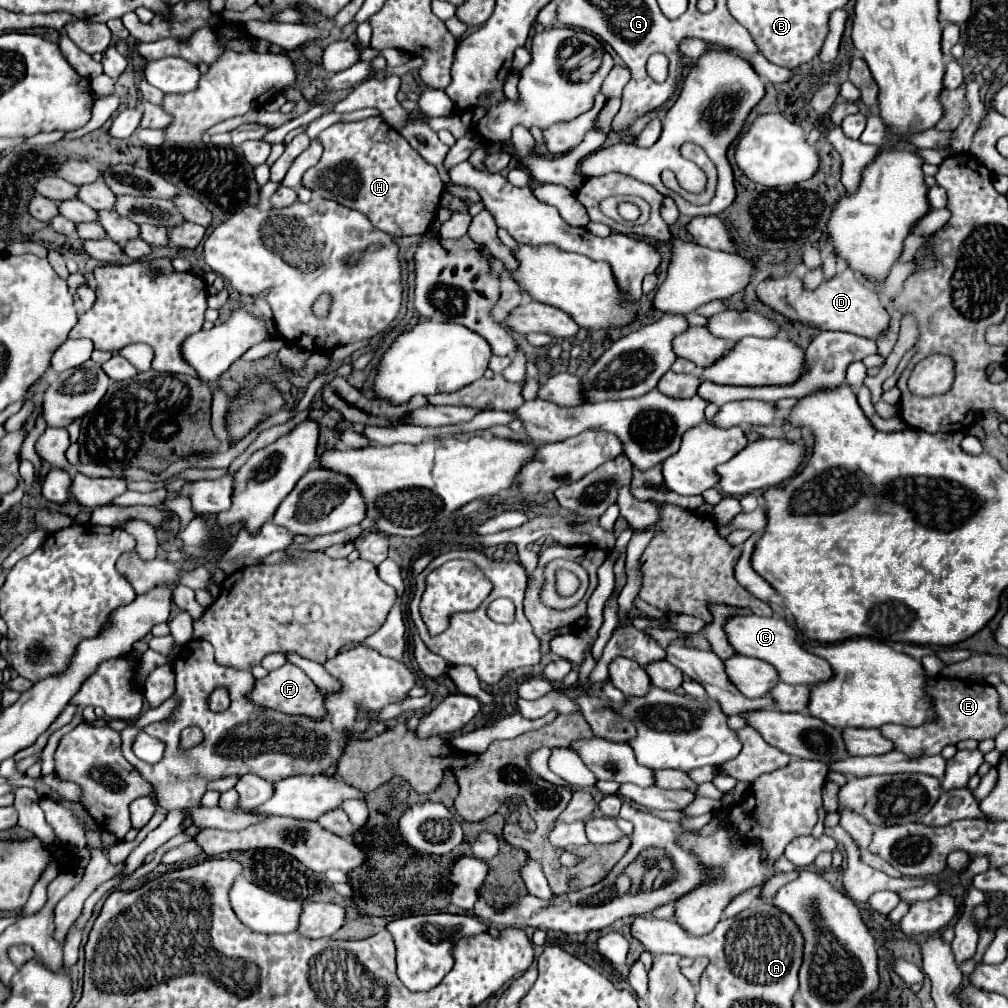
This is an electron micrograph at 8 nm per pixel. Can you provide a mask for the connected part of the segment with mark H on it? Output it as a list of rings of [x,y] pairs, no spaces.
[[[381,117],[331,125],[319,135],[319,141],[325,147],[323,157],[303,175],[311,191],[365,213],[377,229],[393,237],[421,235],[431,227],[445,186],[436,167],[419,157]]]

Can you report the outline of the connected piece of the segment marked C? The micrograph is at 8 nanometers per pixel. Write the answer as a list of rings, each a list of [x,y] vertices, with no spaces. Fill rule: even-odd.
[[[757,615],[733,617],[727,621],[725,631],[727,631],[729,643],[735,647],[735,651],[739,655],[747,655],[747,657],[755,657],[755,659],[771,663],[779,671],[779,677],[783,683],[813,687],[813,685],[825,683],[825,681],[829,681],[829,677],[833,677],[831,665],[823,657],[809,653],[797,639],[797,633],[785,623],[785,619],[757,617]]]

